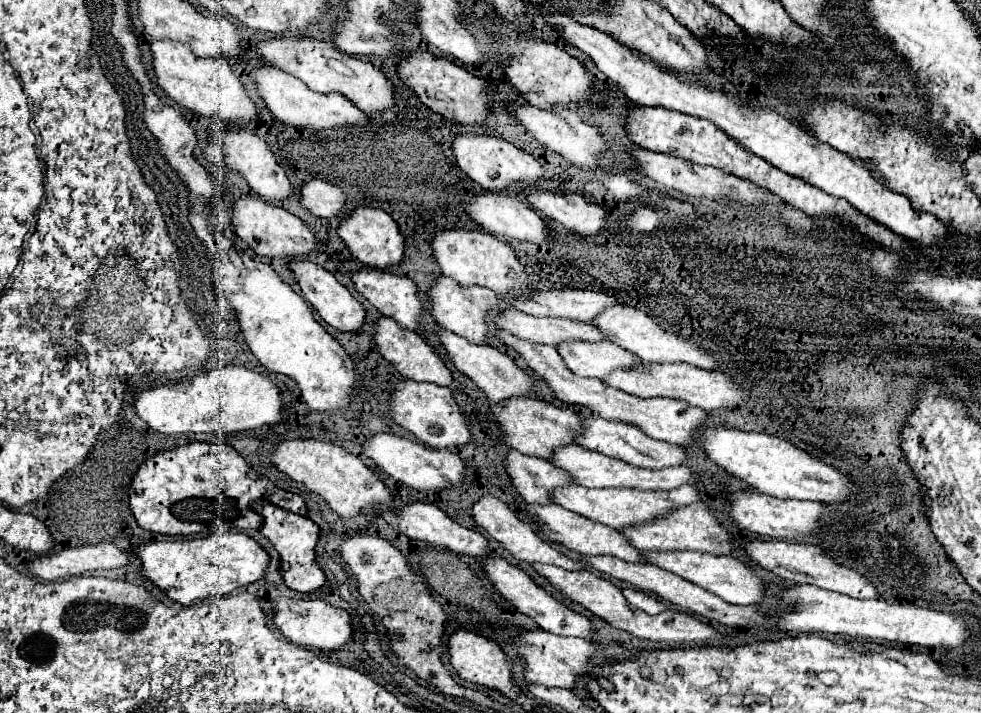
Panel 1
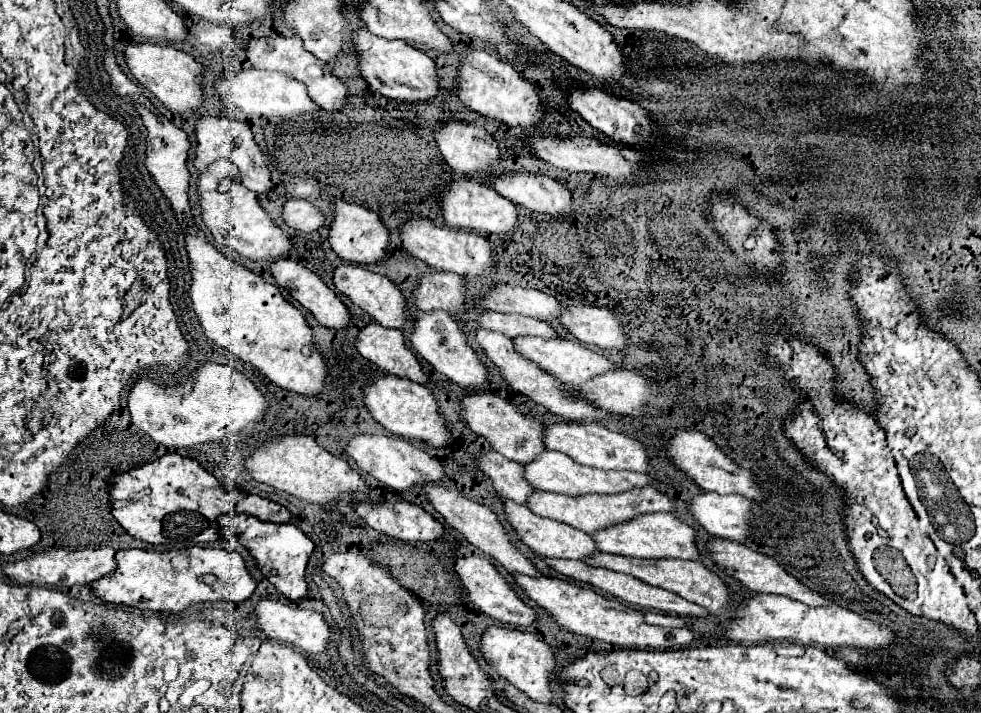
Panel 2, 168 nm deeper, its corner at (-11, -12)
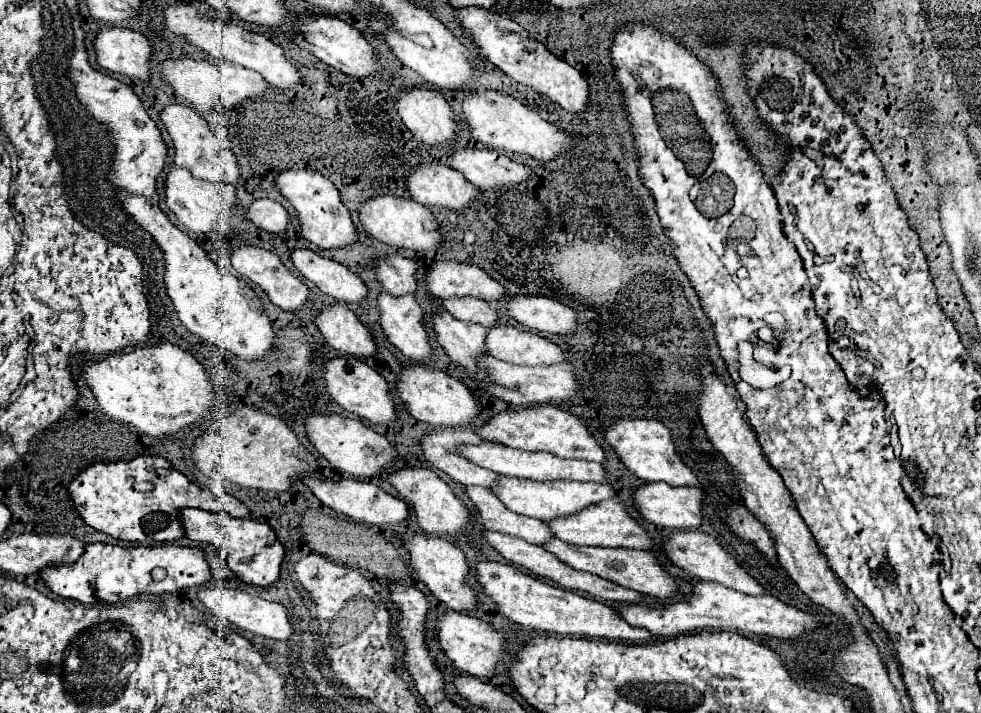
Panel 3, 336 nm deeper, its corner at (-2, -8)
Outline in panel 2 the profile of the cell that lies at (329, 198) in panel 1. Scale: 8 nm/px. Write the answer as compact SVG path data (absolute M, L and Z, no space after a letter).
M290 198L282 208L284 222L300 232L314 232L324 224L324 216L306 200Z

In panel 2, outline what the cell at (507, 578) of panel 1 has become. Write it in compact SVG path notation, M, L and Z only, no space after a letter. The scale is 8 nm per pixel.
M474 554L456 558L454 572L460 578L460 582L464 584L470 602L480 612L484 612L486 616L490 616L494 620L500 620L500 622L506 622L506 624L512 624L512 626L530 626L530 624L536 622L536 612L530 606L526 606L514 594L514 590L506 584L506 580L498 574L498 570L486 558L480 558L480 556L474 556Z

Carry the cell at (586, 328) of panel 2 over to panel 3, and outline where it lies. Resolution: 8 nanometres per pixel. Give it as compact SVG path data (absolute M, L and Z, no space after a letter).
M517 296L507 304L509 314L523 326L547 332L547 334L575 334L577 330L577 312L551 298L543 296Z

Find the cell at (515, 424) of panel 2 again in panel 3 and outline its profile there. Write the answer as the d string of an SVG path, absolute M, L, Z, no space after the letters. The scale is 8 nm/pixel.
M405 366L399 380L397 380L397 390L405 402L405 408L409 414L421 422L433 424L433 426L443 426L443 428L461 428L461 426L471 426L481 412L479 398L457 378L433 370L429 366Z

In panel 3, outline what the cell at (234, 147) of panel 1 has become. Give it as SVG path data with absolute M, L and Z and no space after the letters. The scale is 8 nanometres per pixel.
M169 104L163 108L161 112L161 122L167 126L169 136L175 144L175 164L177 166L185 166L191 172L195 170L199 178L209 180L209 182L231 182L235 180L235 184L241 178L241 168L237 164L237 156L231 150L231 140L229 134L223 134L223 138L219 138L209 122L199 116L193 108L185 106L185 104Z

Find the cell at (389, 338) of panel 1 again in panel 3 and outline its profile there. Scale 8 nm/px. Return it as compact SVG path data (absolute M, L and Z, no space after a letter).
M329 306L317 316L315 322L323 332L327 344L335 350L357 358L377 356L379 348L373 334L367 326L359 322L359 318L347 306Z

